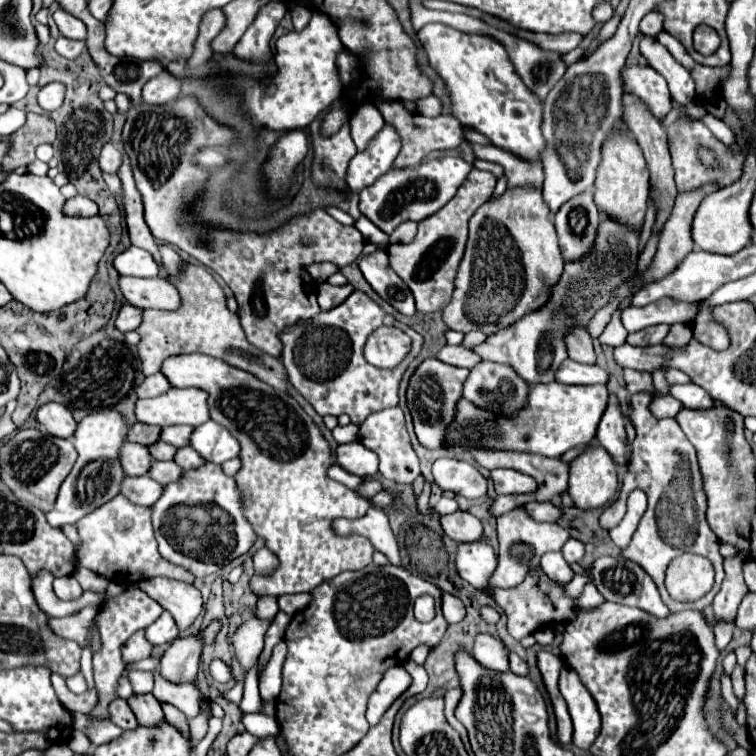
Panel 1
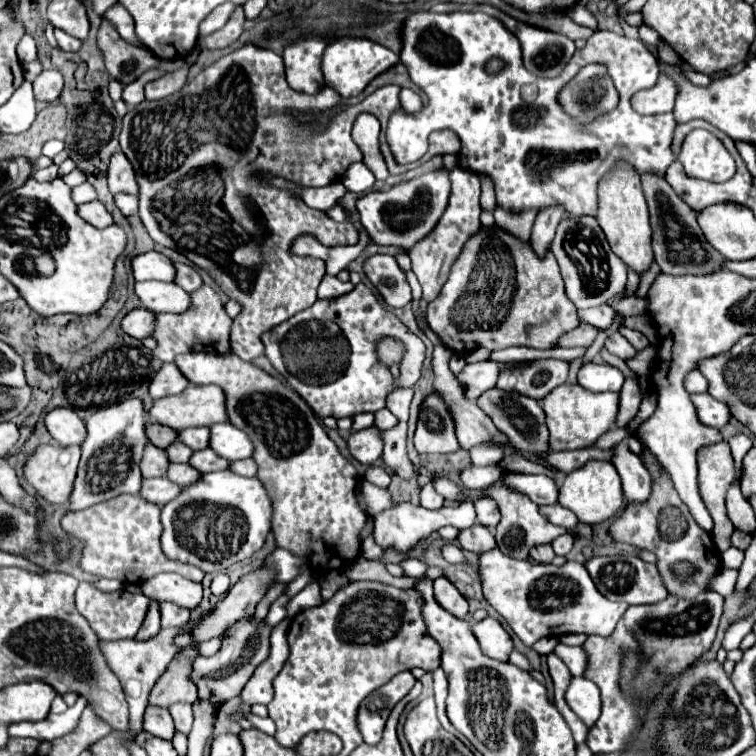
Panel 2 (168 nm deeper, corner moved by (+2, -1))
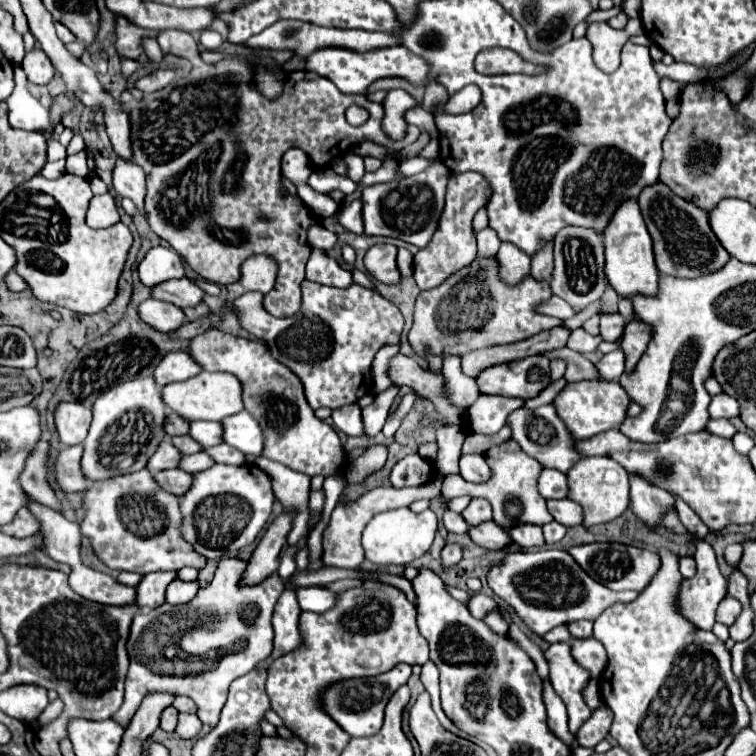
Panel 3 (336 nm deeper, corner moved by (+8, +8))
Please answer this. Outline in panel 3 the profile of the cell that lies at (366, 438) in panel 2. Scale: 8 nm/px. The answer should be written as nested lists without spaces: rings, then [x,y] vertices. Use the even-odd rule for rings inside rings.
[[[390,385],[386,391],[378,393],[368,407],[362,409],[366,435],[376,435],[376,433],[382,431],[382,427],[386,423],[386,417],[390,413],[394,401],[398,399],[398,391],[400,391],[400,385]]]

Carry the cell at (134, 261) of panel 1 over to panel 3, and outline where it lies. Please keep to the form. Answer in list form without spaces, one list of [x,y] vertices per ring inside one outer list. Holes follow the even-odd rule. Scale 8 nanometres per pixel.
[[[166,247],[150,249],[138,265],[138,275],[146,287],[156,287],[164,281],[186,277],[180,255],[174,249]]]

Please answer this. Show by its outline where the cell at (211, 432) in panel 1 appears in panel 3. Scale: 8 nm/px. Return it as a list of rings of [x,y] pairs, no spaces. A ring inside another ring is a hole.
[[[248,411],[226,417],[222,425],[224,425],[224,441],[228,445],[240,449],[246,455],[256,455],[256,457],[262,455],[264,449],[262,427]]]

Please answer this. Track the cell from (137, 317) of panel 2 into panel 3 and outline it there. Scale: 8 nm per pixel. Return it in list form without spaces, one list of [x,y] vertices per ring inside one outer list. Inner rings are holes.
[[[150,297],[140,305],[140,319],[148,325],[154,325],[154,329],[172,333],[184,323],[184,311],[172,303]]]

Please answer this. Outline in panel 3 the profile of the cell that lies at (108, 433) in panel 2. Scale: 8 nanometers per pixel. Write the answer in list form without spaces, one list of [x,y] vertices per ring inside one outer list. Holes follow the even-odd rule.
[[[124,381],[120,385],[114,385],[112,389],[98,395],[92,405],[92,413],[94,419],[84,441],[82,457],[84,473],[88,473],[88,479],[92,481],[144,469],[158,443],[166,439],[164,421],[168,411],[156,381]]]

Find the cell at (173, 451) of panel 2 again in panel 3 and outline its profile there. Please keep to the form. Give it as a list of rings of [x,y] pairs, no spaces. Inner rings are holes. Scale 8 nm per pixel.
[[[184,435],[184,437],[172,437],[172,443],[184,453],[196,453],[196,451],[202,451],[202,445],[198,441],[194,441],[190,435]]]

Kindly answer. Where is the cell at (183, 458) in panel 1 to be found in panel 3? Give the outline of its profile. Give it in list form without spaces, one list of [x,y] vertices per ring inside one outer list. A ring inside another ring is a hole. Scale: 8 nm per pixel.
[[[216,445],[212,449],[204,449],[216,463],[228,463],[228,465],[244,465],[246,463],[246,455],[240,453],[238,449],[230,447],[230,445]]]

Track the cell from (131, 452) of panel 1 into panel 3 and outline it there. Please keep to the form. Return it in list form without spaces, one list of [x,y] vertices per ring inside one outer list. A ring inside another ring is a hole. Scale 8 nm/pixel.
[[[168,439],[168,441],[160,443],[160,449],[156,449],[152,459],[148,461],[148,469],[152,473],[158,473],[162,469],[176,469],[180,465],[180,459],[182,459],[182,453]]]

